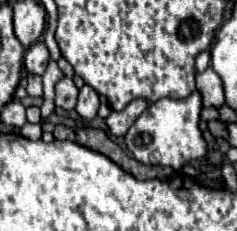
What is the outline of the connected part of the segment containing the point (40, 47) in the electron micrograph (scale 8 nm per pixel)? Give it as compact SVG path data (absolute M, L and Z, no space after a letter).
M37 41L33 43L27 53L25 53L25 69L31 71L31 73L37 73L37 75L43 75L45 69L47 69L47 63L49 63L49 49L43 41Z

